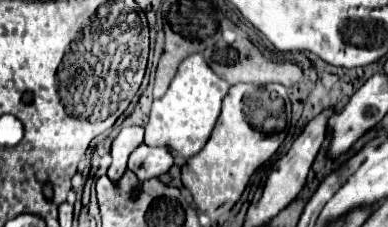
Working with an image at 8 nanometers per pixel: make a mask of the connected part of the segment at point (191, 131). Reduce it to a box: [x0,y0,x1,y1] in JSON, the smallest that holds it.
[145,55,229,159]

